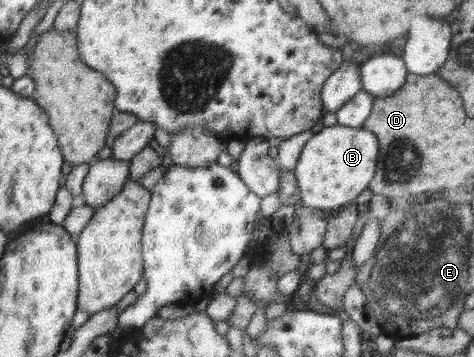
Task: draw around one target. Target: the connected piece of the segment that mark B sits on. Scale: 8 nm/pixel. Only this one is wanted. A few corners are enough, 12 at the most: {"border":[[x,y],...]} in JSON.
{"border":[[323,127],[293,170],[302,206],[337,209],[374,177],[377,136]]}

